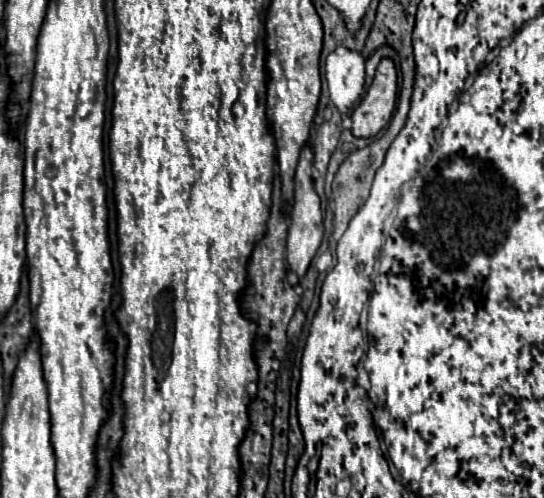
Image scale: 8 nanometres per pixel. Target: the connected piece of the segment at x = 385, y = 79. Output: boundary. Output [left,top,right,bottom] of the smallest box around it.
[352,58,398,138]

